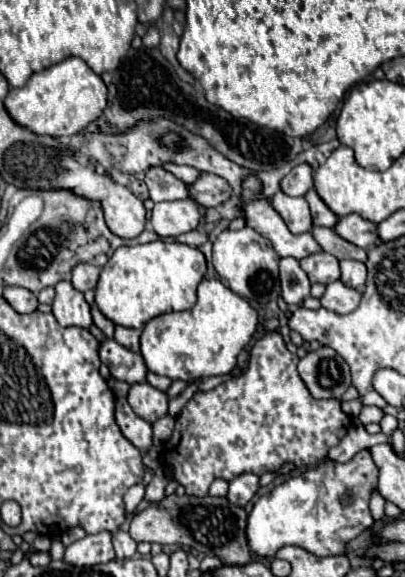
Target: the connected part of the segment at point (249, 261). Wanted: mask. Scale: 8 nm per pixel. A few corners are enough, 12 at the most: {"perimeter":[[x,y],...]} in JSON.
{"perimeter":[[249,226],[223,230],[213,266],[251,304],[279,298],[271,242]]}

